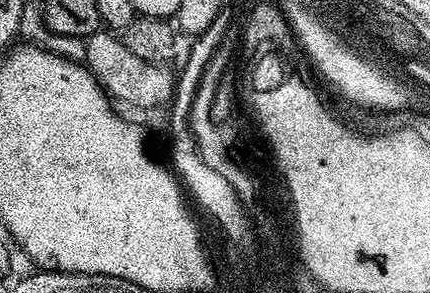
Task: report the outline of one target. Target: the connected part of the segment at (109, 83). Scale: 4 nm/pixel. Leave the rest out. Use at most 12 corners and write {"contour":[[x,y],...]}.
{"contour":[[114,32],[86,38],[85,64],[116,102],[166,106],[176,74]]}

